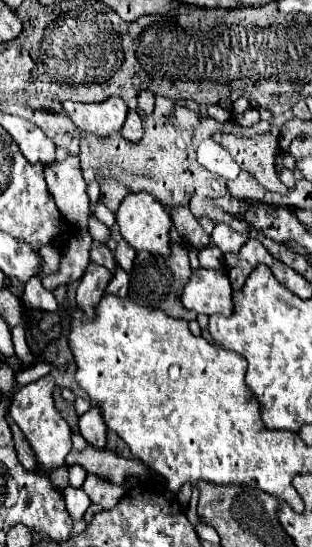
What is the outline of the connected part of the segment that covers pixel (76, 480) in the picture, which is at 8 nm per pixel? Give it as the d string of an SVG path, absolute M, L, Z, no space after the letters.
M69 467L69 485L81 487L87 477L87 471L83 467Z

